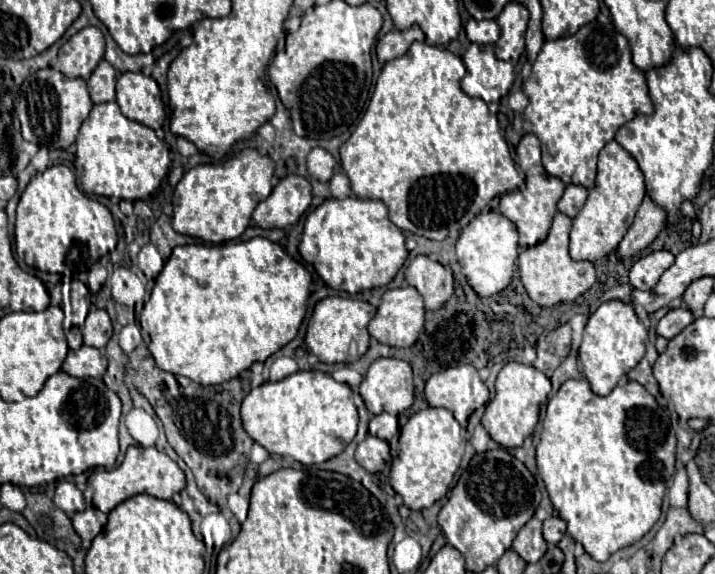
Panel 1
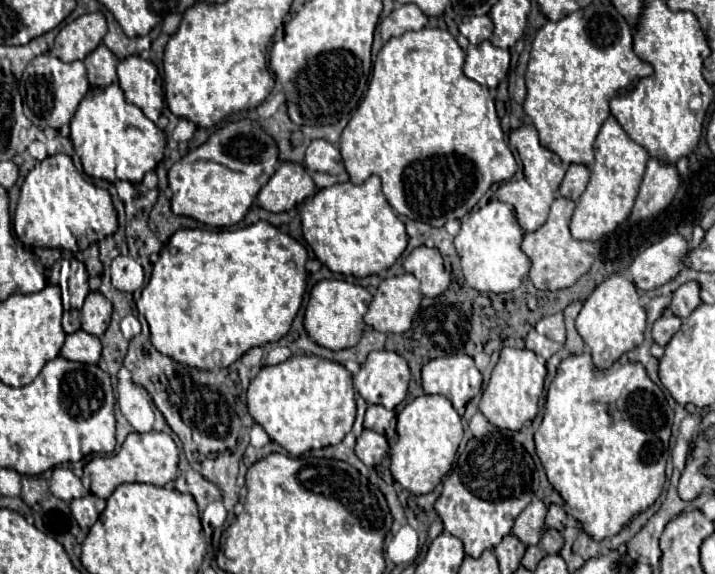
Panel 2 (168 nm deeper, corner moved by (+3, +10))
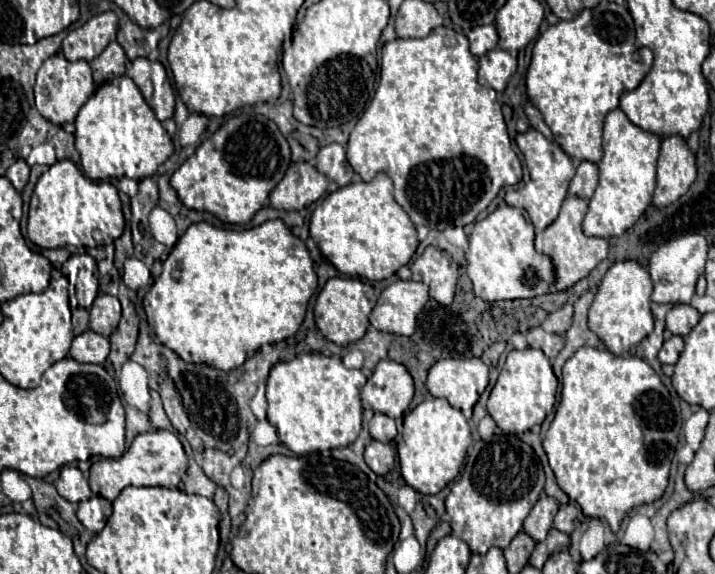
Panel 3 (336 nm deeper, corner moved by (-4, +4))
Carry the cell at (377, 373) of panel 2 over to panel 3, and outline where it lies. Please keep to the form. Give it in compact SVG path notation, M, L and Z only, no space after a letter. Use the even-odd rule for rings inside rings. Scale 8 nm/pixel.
M382 360L374 374L362 388L362 400L366 400L374 410L390 416L402 418L414 396L414 382L408 370L392 360Z

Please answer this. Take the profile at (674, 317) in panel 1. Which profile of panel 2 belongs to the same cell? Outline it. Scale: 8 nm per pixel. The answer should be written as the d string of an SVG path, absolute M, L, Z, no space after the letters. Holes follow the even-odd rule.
M667 310L661 318L655 320L653 324L653 340L659 342L661 346L665 346L669 342L669 338L681 328L681 318L675 316L671 310Z

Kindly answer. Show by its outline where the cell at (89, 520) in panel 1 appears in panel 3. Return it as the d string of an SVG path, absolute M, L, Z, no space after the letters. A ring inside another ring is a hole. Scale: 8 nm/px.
M92 496L78 504L78 520L90 530L100 532L112 514L112 503L101 496Z

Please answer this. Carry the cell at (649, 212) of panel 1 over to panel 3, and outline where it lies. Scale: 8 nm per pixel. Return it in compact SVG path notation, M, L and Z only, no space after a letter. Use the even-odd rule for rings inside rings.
M668 136L662 140L658 158L658 186L654 192L654 206L664 208L688 192L696 180L696 156L682 136Z

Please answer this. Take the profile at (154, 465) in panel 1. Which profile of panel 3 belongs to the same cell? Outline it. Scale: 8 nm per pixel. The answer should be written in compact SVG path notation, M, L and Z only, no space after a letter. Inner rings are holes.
M154 430L138 434L132 446L120 458L102 458L89 470L89 486L95 495L114 500L126 486L164 486L176 488L188 470L188 456L176 434L168 430Z

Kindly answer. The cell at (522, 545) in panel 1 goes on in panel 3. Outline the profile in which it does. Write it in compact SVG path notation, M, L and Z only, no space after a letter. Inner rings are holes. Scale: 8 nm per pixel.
M542 494L538 498L538 502L534 504L532 512L528 514L528 518L524 520L524 532L528 536L532 536L536 542L544 540L548 530L552 528L552 520L554 520L556 512L558 512L558 500Z

